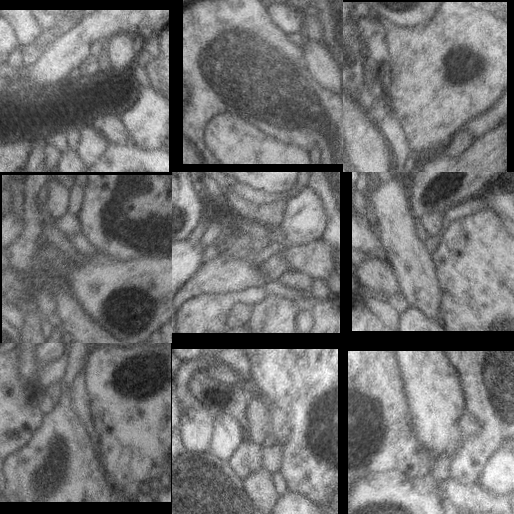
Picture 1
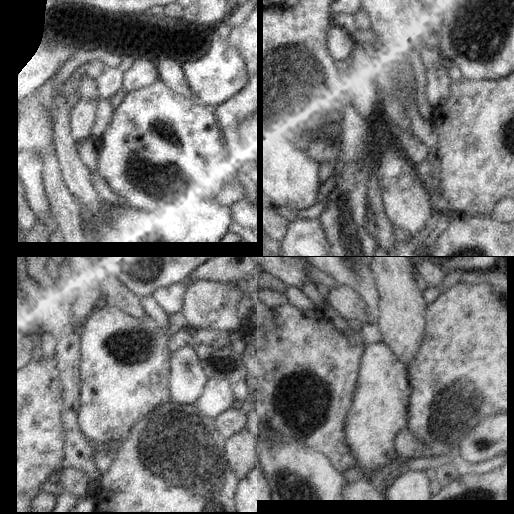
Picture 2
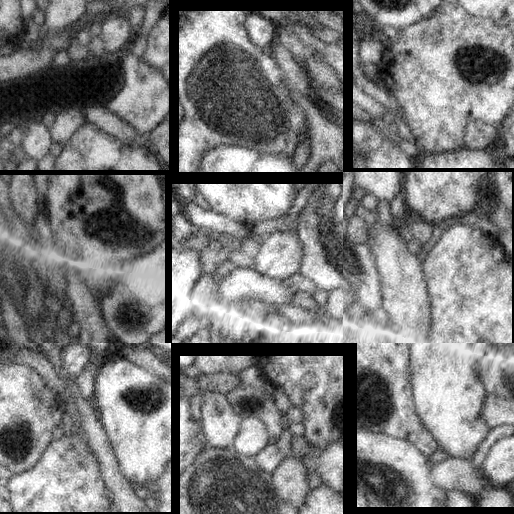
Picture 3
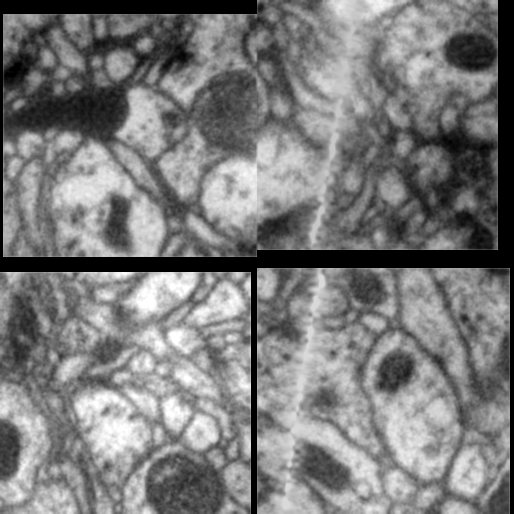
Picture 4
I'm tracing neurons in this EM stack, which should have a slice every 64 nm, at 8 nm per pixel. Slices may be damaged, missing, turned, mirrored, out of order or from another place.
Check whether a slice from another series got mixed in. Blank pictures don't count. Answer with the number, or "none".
none

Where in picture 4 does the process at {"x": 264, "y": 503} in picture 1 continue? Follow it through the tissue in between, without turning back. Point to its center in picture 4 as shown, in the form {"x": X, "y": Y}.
{"x": 240, "y": 483}

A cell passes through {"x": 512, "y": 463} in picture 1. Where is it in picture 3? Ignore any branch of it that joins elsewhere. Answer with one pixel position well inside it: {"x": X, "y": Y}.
{"x": 506, "y": 459}

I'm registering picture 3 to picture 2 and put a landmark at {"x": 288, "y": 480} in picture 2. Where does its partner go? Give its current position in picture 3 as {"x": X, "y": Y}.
{"x": 382, "y": 477}

